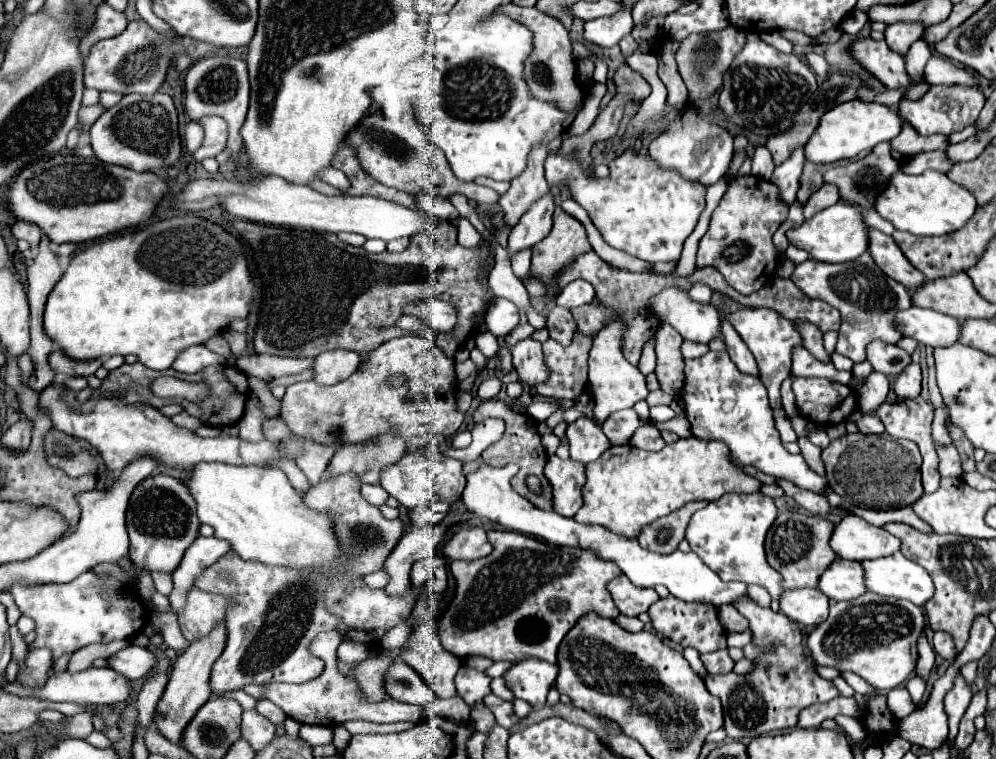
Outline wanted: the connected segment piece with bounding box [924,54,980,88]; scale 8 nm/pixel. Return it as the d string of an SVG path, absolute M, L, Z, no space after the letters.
M932 54L924 68L924 78L928 84L966 84L972 88L980 88L979 81L964 66L946 60L940 54Z

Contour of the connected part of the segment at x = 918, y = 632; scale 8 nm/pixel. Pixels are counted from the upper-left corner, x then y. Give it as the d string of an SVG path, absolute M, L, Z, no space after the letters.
M864 594L856 600L830 604L830 616L818 624L808 636L808 650L820 666L834 666L840 672L854 672L882 692L898 688L916 670L918 638L926 632L926 614L920 606Z

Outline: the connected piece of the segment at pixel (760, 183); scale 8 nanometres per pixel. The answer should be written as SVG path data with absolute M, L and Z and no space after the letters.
M744 176L730 184L728 192L712 212L710 228L700 240L698 256L702 256L702 268L714 266L726 278L726 282L742 292L752 294L766 286L778 266L778 248L772 242L772 234L788 218L788 204L780 200L778 188L762 178Z

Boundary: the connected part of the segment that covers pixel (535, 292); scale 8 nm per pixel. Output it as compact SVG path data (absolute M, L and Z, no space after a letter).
M532 274L524 280L524 286L526 286L526 290L528 290L528 294L530 294L532 298L540 298L540 296L544 296L544 294L546 294L544 284L542 284L542 282L538 282Z

